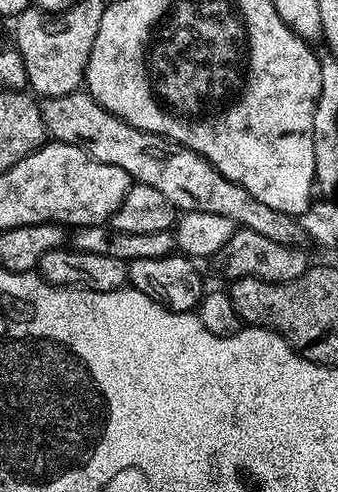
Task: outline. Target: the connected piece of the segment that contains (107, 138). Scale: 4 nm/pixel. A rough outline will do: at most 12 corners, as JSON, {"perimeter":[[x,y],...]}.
{"perimeter":[[90,93],[39,101],[48,134],[157,187],[176,210],[298,242],[192,149],[114,117]]}

